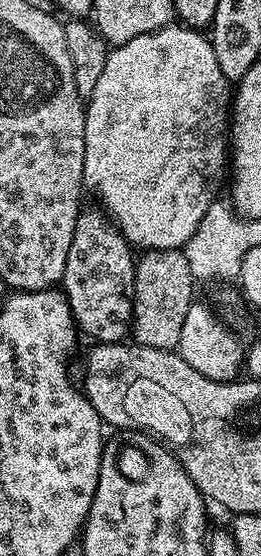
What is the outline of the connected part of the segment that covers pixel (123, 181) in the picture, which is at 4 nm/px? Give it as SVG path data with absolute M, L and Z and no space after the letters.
M185 25L162 27L158 31L144 33L140 37L132 37L132 41L127 43L117 44L107 54L104 73L100 73L100 81L96 81L96 89L92 89L92 97L85 104L84 177L82 181L89 190L91 187L98 194L105 214L121 231L122 236L130 242L131 248L142 251L177 251L182 249L189 238L196 233L197 226L208 212L208 207L216 200L216 196L219 194L217 193L218 186L221 183L223 186L224 176L228 171L228 132L231 106L231 80L226 79L224 73L220 73L216 53L212 53L210 40L201 30Z

